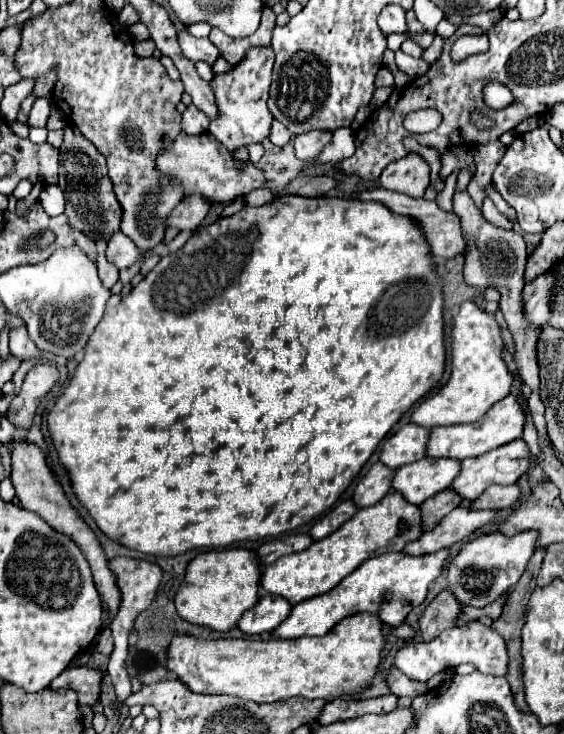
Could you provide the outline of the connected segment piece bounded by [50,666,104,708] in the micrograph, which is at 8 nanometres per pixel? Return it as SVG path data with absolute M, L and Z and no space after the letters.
M78 666L78 668L66 668L50 684L50 688L72 688L78 694L78 702L92 708L100 700L102 682L104 682L104 670L92 666Z

